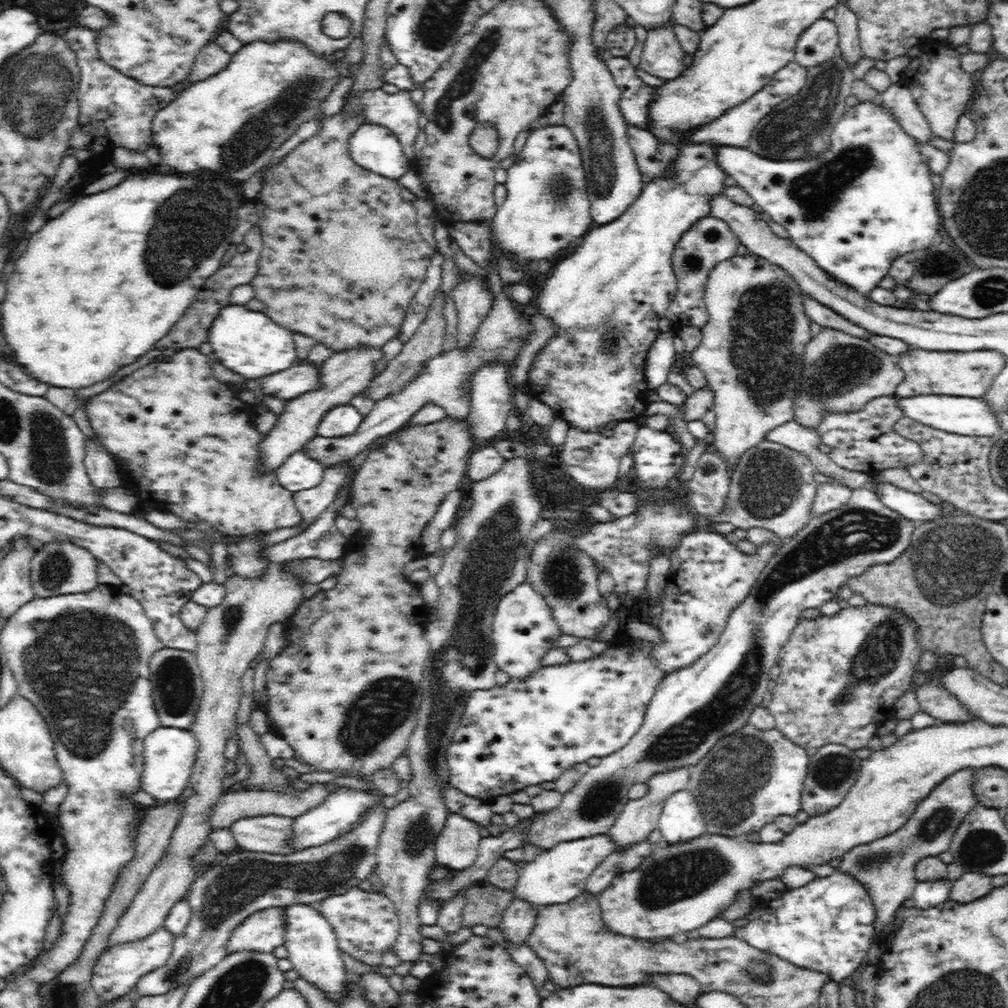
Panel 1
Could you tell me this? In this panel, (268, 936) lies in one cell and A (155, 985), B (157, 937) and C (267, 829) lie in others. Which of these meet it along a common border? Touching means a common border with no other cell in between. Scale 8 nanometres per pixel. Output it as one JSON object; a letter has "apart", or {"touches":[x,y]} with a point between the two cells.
{"A":{"touches":[242,920]},"B":"apart","C":"apart"}

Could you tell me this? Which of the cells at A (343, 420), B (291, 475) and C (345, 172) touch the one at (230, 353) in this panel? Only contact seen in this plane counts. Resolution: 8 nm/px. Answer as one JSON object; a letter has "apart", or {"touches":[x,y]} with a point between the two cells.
{"A":"apart","B":"apart","C":{"touches":[276,322]}}

